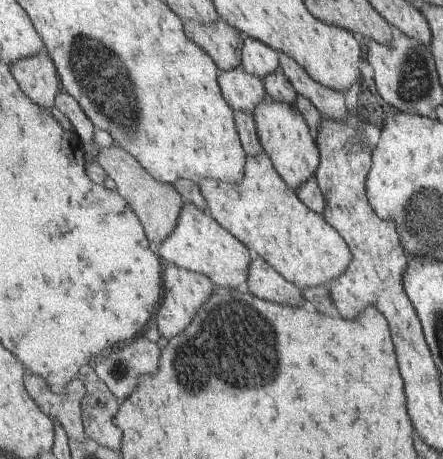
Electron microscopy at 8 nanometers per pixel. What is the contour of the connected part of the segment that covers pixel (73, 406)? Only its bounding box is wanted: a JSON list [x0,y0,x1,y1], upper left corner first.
[26,368,89,442]

